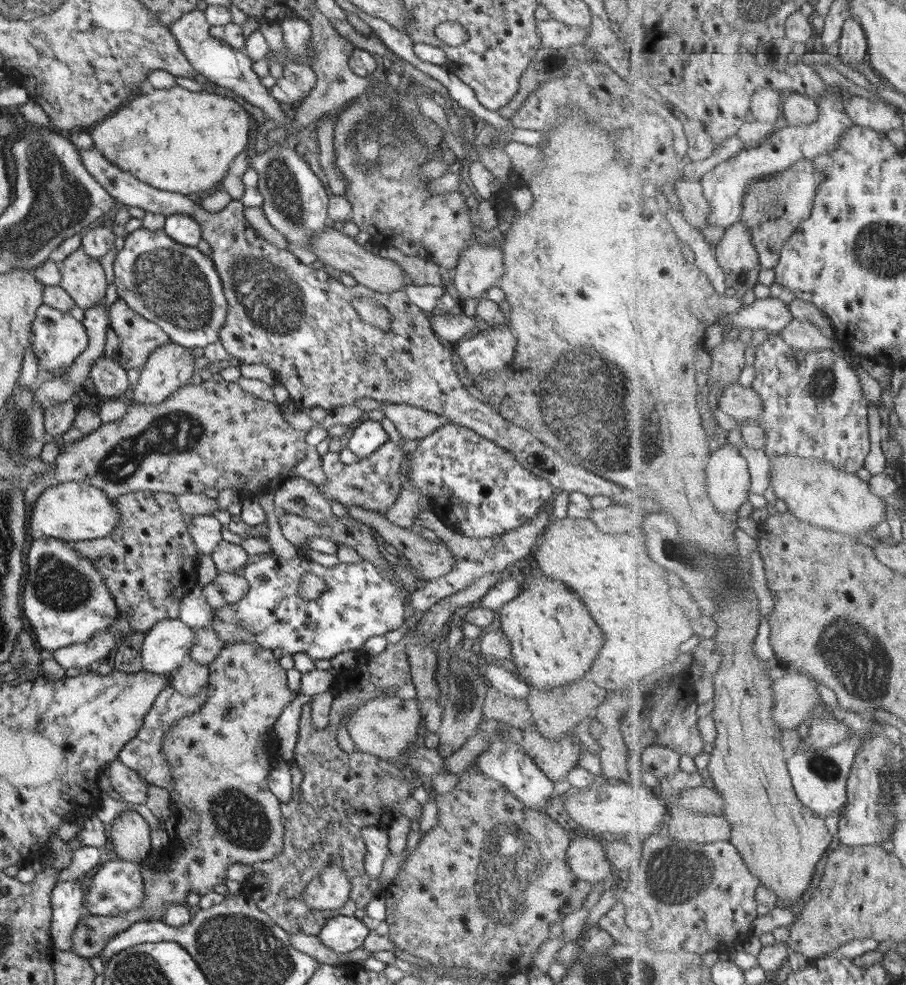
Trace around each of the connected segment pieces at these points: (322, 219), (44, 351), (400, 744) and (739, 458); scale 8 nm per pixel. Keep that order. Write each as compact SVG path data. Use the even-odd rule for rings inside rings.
M280 144L255 152L249 166L258 174L258 189L263 197L262 211L265 220L285 237L293 247L305 247L310 236L324 230L331 222L327 215L329 195L307 164L295 153Z
M44 303L36 310L30 326L33 330L30 334L29 346L34 350L38 369L50 374L59 370L65 372L88 343L82 322L73 319L69 312L63 313Z
M379 696L368 700L363 706L360 706L349 716L349 720L345 723L347 732L354 742L354 748L357 751L372 754L381 760L401 765L407 750L412 744L417 743L421 739L423 729L423 716L419 711L420 701L413 698L409 700L401 700L399 697Z
M725 443L710 454L706 466L708 493L724 515L741 511L751 494L751 474L739 447Z

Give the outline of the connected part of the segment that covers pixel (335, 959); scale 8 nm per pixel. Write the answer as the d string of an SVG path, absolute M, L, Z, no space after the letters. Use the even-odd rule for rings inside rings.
M302 932L289 934L288 939L295 950L307 954L307 956L311 956L311 958L315 959L318 963L327 965L355 965L355 954L361 954L361 950L357 950L357 952L353 952L353 954L349 954L349 952L342 952L341 954L333 952L326 946L323 946L315 935L303 934Z

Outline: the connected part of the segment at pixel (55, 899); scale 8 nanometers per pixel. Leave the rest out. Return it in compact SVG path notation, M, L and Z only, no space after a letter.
M74 880L56 883L50 892L50 935L53 949L72 949L72 932L82 911L83 886Z

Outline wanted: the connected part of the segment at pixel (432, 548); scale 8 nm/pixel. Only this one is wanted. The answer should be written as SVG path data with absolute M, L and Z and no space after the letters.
M344 506L347 509L348 516L363 523L381 537L383 543L391 545L397 551L397 554L407 558L408 562L415 569L417 574L421 574L422 583L429 580L444 576L451 571L453 567L453 554L449 552L449 548L445 546L443 539L436 539L435 542L429 542L425 538L421 538L418 533L411 532L410 529L393 526L384 516L379 516L377 511L365 510L359 506Z

